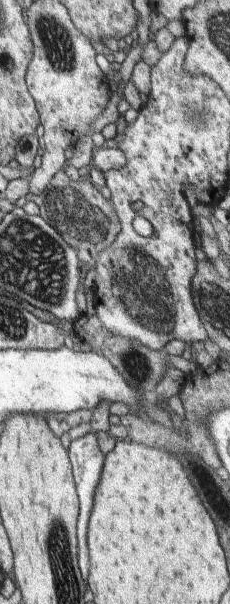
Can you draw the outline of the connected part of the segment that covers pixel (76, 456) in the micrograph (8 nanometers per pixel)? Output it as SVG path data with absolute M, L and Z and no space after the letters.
M90 432L72 440L67 450L72 463L72 477L80 499L80 515L77 521L78 561L86 582L90 571L90 559L88 559L90 551L86 551L88 521L94 505L94 493L100 483L104 461L106 461L106 455L99 448L97 434L97 432Z

